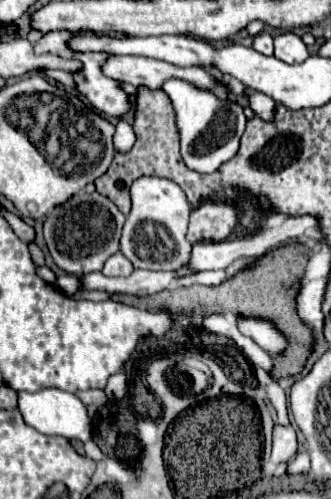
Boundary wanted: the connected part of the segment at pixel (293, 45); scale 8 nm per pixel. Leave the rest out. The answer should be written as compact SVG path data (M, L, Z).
M286 32L274 38L274 56L286 64L298 64L304 62L310 52L300 36L296 36L294 32Z

